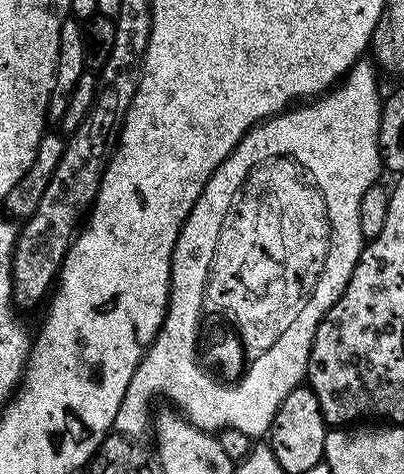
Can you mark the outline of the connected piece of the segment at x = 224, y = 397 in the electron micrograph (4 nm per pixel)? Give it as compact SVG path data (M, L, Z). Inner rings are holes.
M369 59L359 60L329 92L311 99L309 103L302 102L297 106L291 106L286 111L279 112L276 116L269 116L267 120L249 128L244 138L240 138L240 142L232 150L232 154L228 154L228 158L224 158L224 162L216 166L212 178L208 178L200 198L196 198L196 206L192 206L176 238L176 246L170 255L170 301L166 307L166 317L156 338L146 349L142 361L136 366L128 382L128 390L124 390L120 410L116 410L114 428L121 435L138 438L145 428L147 431L151 427L150 403L157 396L171 400L175 404L173 405L175 409L183 408L178 410L184 413L185 419L201 428L203 432L217 434L224 428L231 428L240 430L252 438L262 438L269 433L270 424L276 418L276 410L280 410L280 402L284 402L284 398L288 398L288 394L292 394L292 390L306 380L306 367L318 323L322 321L324 314L328 314L328 310L332 310L332 306L336 306L336 302L344 294L348 286L348 278L352 278L352 270L356 270L356 262L364 247L360 234L360 198L364 198L364 190L368 190L368 186L379 183L381 176L378 175L383 175L384 172L382 162L378 158L378 116L382 112L383 97L380 92L378 96L377 75L379 76L379 73ZM283 158L294 160L299 166L305 168L324 198L330 223L328 258L324 262L304 310L300 310L292 326L288 326L288 330L284 330L284 334L280 334L280 338L276 338L272 346L259 351L249 361L248 367L236 382L223 382L217 375L211 374L203 367L200 363L200 348L198 352L198 319L202 316L202 308L204 309L206 282L210 279L210 263L216 250L216 238L220 234L220 226L224 222L226 212L234 203L234 197L238 195L251 172L259 164Z

